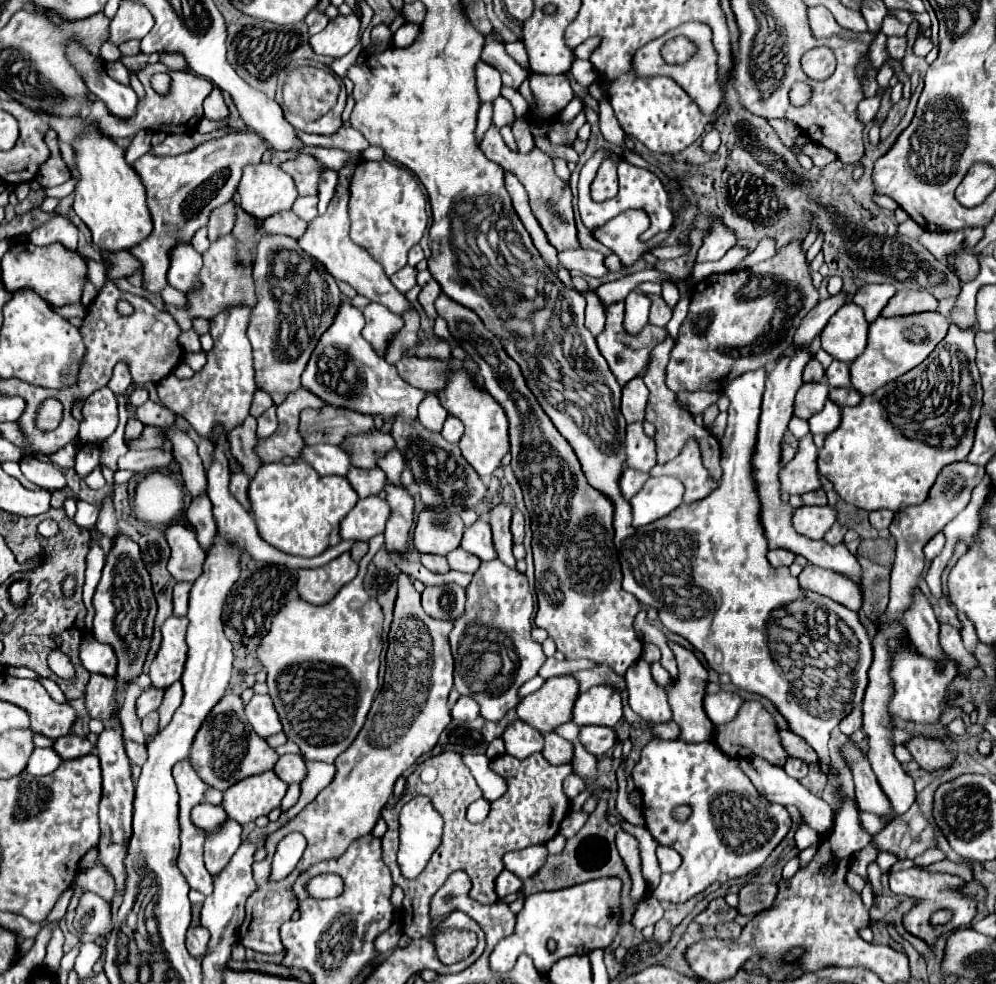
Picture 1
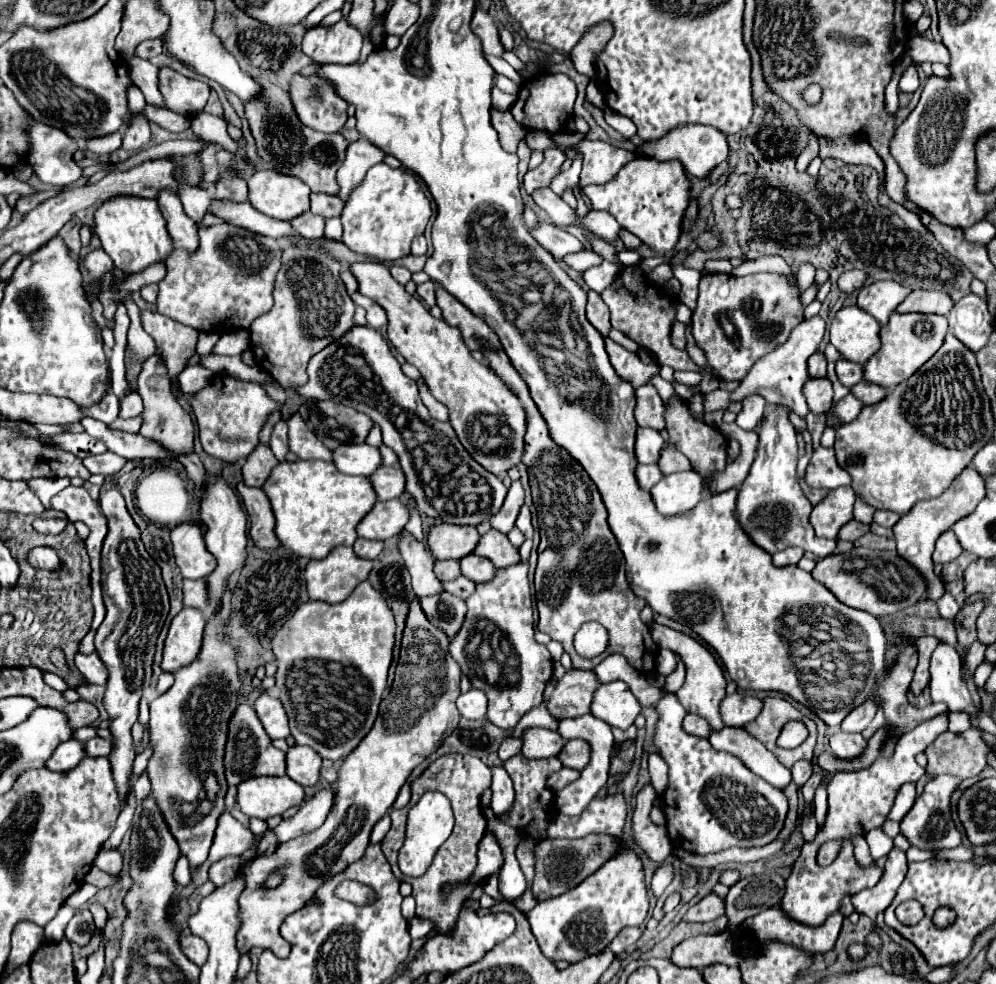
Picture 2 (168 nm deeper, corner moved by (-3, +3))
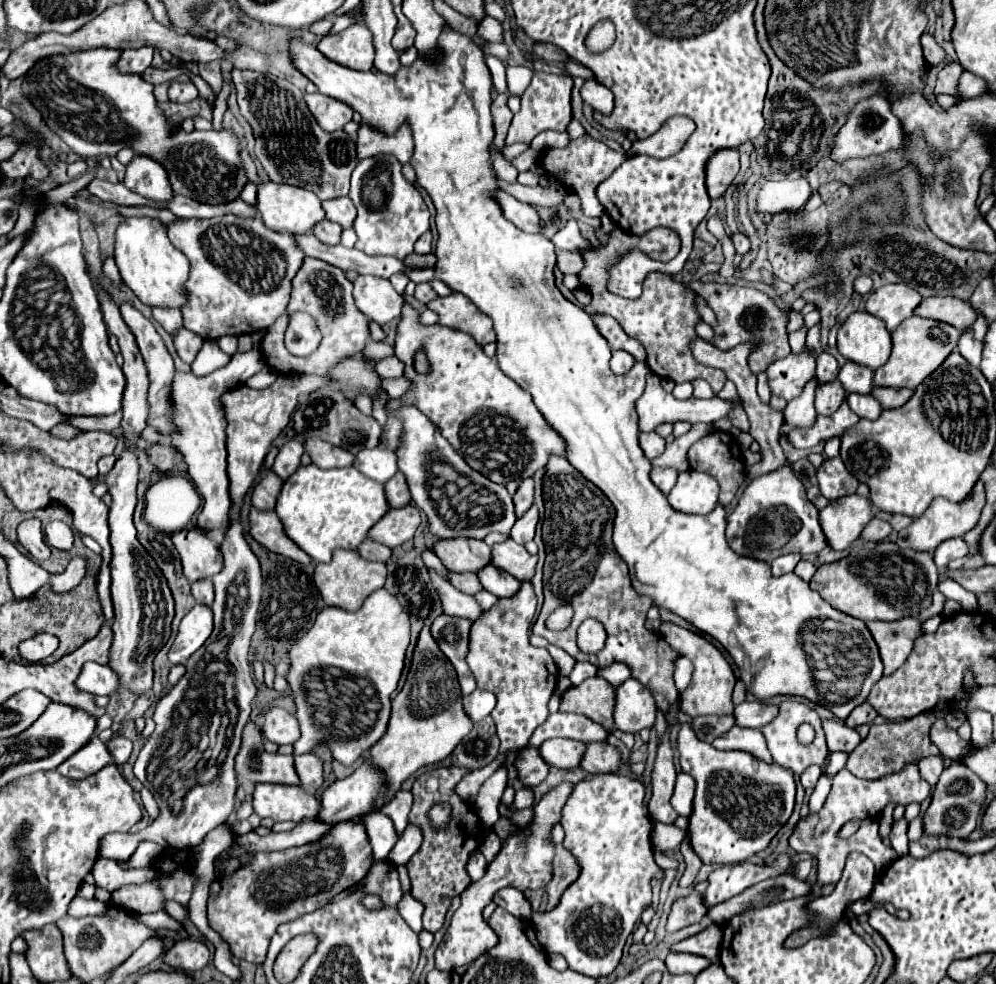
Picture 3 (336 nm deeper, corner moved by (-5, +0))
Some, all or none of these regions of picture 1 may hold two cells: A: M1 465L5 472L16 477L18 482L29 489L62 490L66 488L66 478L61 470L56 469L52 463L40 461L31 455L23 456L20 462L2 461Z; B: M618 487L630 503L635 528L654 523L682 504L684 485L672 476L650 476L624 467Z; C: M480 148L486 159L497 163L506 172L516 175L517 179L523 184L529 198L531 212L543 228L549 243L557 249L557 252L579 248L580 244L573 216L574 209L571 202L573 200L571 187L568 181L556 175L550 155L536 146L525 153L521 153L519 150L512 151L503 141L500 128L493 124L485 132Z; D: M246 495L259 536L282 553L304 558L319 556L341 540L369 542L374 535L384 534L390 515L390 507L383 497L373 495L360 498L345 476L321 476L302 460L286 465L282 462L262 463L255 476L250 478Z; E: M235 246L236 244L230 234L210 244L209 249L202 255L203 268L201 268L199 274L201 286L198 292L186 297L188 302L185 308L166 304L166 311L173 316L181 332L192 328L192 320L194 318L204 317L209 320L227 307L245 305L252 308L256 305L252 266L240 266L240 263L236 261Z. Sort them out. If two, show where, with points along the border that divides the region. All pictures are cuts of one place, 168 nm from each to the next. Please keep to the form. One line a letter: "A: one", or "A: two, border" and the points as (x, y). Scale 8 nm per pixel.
A: two, border (20, 462), (19, 469), (22, 474), (39, 487)
B: two, border (650, 476), (644, 481), (637, 492), (627, 499)
C: one
D: two, border (359, 497), (339, 522), (338, 535), (341, 539)
E: one

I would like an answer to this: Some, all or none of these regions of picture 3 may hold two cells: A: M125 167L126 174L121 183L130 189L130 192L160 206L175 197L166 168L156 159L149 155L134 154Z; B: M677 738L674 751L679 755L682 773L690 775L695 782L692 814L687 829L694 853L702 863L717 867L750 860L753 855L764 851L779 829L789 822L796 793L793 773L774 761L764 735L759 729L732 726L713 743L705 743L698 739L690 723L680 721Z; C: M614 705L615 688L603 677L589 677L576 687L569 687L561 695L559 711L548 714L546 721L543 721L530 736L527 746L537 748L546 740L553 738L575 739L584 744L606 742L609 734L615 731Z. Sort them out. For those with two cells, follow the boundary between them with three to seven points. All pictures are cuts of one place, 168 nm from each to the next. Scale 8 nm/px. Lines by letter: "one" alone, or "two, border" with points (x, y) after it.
A: one
B: two, border (710, 744), (723, 750), (744, 750), (763, 762), (774, 762)
C: two, border (559, 711), (584, 714), (610, 732)

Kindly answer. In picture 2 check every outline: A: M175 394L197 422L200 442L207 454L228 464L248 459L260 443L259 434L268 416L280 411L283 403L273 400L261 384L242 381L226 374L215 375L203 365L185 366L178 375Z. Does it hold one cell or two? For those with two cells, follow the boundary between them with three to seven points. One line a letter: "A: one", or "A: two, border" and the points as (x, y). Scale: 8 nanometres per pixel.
A: two, border (214, 374), (195, 394), (185, 394), (177, 385)

